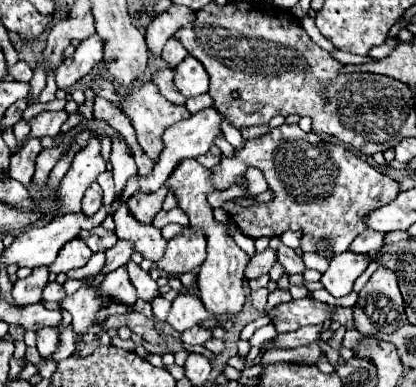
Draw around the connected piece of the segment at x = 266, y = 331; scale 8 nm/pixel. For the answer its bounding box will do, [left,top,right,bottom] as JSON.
[250,323,278,347]

